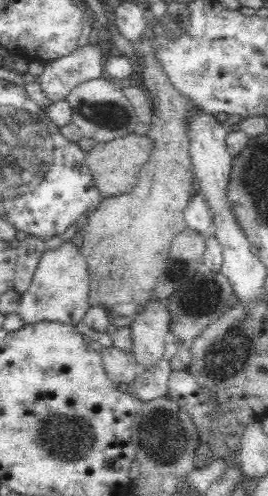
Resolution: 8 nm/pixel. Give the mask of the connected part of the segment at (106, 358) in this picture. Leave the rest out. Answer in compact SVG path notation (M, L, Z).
M104 346L99 351L102 365L112 384L133 381L139 373L138 364L130 352L120 350L117 346Z

